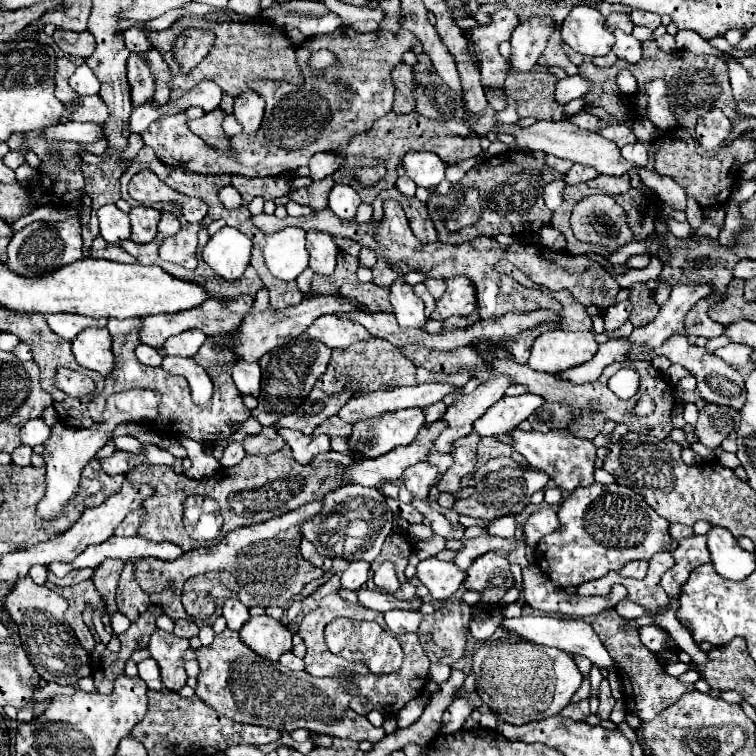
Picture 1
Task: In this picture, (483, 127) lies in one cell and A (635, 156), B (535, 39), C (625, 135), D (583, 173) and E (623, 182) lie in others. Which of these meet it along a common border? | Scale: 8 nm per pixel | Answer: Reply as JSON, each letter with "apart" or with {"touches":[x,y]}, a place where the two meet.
{"A":{"touches":[625,158]},"B":"apart","C":{"touches":[609,139]},"D":{"touches":[589,166]},"E":{"touches":[614,175]}}

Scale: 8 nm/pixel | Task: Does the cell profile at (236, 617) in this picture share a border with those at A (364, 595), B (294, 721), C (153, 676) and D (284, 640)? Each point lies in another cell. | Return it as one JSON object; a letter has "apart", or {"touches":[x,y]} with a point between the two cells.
{"A":"apart","B":{"touches":[233,629]},"C":"apart","D":{"touches":[244,622]}}

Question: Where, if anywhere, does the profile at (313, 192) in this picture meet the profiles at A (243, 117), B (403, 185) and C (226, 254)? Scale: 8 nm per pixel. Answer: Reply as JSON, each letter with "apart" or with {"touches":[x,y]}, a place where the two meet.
{"A":"apart","B":"apart","C":"apart"}

